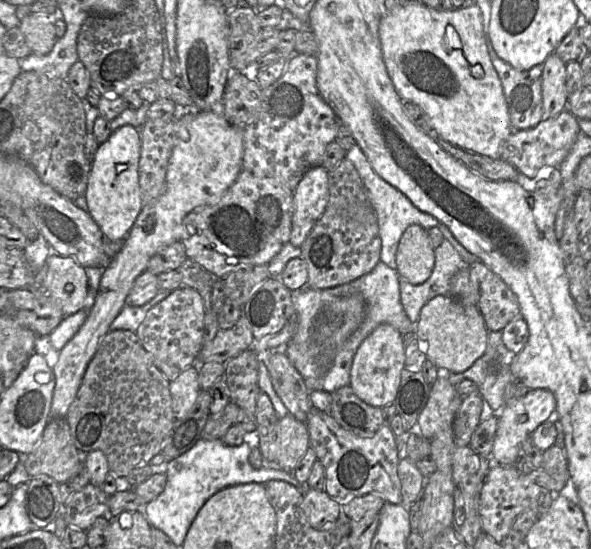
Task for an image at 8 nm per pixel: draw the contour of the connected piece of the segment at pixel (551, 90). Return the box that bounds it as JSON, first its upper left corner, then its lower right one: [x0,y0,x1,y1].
[542,52,567,119]

